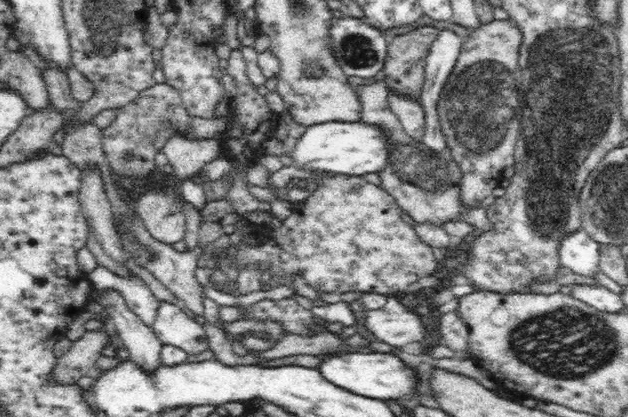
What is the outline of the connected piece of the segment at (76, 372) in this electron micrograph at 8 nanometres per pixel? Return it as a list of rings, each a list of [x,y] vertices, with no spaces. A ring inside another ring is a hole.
[[[81,330],[78,340],[58,358],[54,378],[64,384],[76,383],[81,376],[90,373],[101,351],[110,343],[110,336],[102,330]]]

